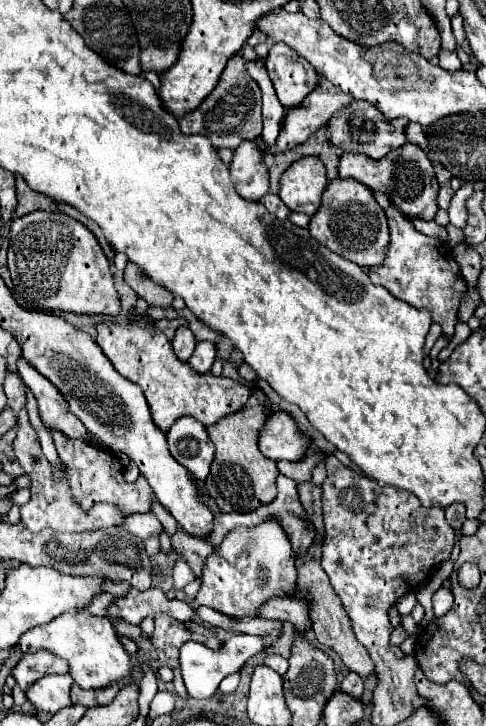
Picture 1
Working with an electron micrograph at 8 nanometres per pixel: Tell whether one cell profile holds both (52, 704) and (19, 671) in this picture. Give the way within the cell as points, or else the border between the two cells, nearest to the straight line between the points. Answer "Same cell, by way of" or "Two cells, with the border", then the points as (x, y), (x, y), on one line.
Two cells, with the border (26, 692), (29, 689), (29, 686), (32, 686), (35, 682), (38, 682), (41, 678), (44, 678), (45, 676), (67, 673)

